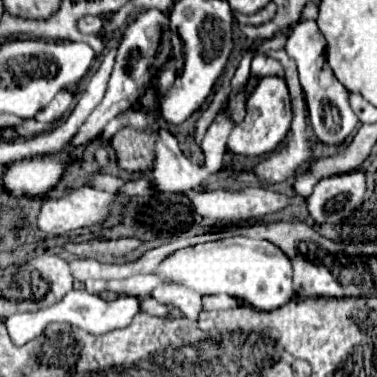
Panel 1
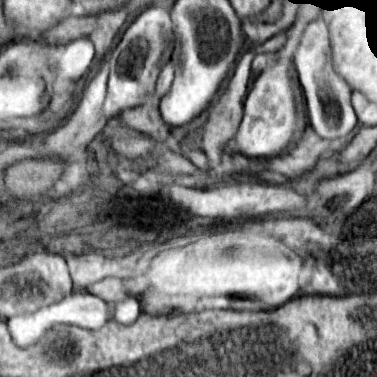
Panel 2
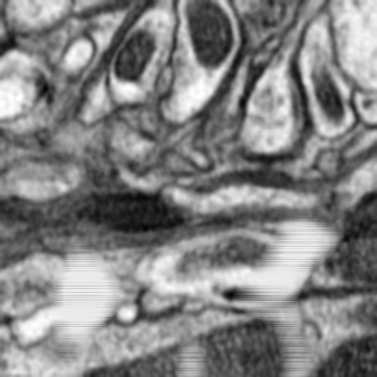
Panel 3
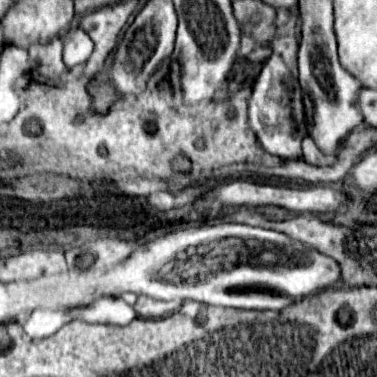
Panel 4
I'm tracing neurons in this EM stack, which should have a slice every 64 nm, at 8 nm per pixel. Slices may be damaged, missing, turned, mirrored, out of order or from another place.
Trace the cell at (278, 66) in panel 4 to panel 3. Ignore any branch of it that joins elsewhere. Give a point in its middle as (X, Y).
(274, 119)

